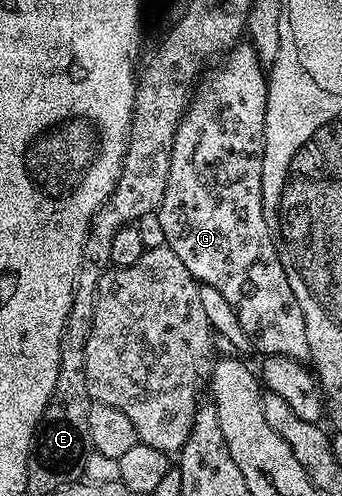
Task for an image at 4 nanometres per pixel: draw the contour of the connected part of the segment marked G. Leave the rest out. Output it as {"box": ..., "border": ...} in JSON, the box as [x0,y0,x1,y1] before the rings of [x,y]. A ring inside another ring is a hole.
{"box":[157,42,311,361],"border":[[[249,42],[236,44],[219,62],[220,64],[211,73],[208,71],[198,81],[193,92],[193,99],[188,103],[187,109],[184,110],[183,117],[179,120],[179,125],[175,131],[165,198],[159,203],[157,209],[161,227],[167,240],[166,247],[171,248],[173,254],[177,254],[177,258],[181,258],[181,262],[185,262],[185,270],[189,270],[189,274],[193,274],[193,278],[198,280],[200,285],[213,286],[213,290],[218,290],[225,297],[225,302],[229,302],[229,306],[233,306],[233,310],[237,314],[237,322],[241,322],[245,334],[250,336],[251,348],[254,351],[259,351],[259,354],[263,356],[284,356],[285,358],[306,361],[310,357],[311,351],[309,350],[309,338],[305,334],[305,318],[301,314],[301,306],[293,294],[293,286],[289,286],[289,278],[281,266],[277,241],[272,236],[271,228],[267,225],[267,219],[263,213],[263,135],[265,134],[268,73]]]}

